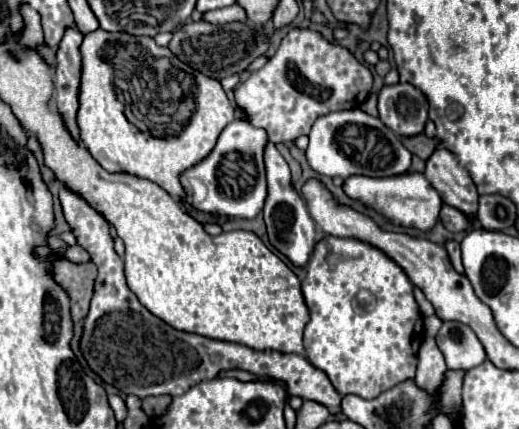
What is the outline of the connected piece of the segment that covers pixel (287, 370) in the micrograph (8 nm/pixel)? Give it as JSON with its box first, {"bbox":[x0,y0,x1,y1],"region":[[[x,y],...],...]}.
{"bbox":[60,187,340,411],"region":[[[60,187],[60,203],[64,217],[78,241],[90,253],[90,259],[98,267],[94,295],[90,311],[84,319],[84,333],[80,339],[80,351],[88,367],[108,385],[116,387],[124,395],[182,395],[204,379],[214,379],[220,371],[244,369],[258,377],[272,377],[288,385],[290,395],[318,401],[330,409],[340,411],[340,393],[332,387],[324,371],[312,367],[302,355],[278,353],[278,351],[256,351],[246,345],[216,341],[194,333],[184,333],[156,315],[152,315],[128,289],[124,277],[124,263],[116,255],[110,237],[110,225],[76,193]]]}

